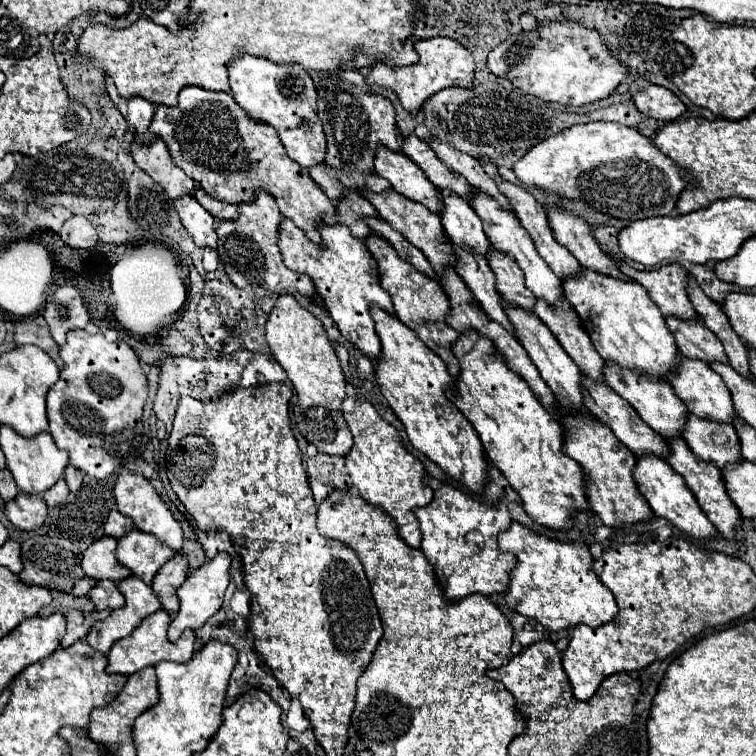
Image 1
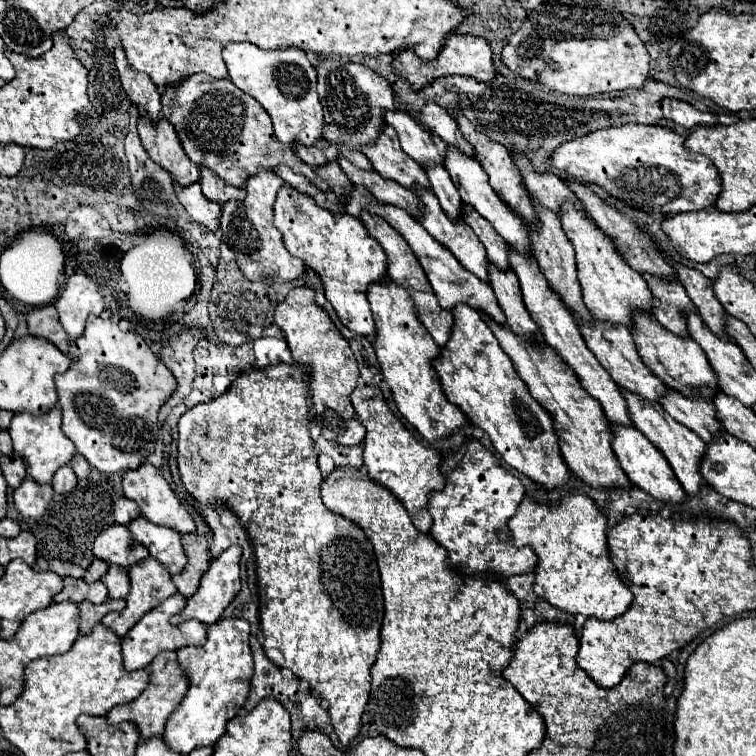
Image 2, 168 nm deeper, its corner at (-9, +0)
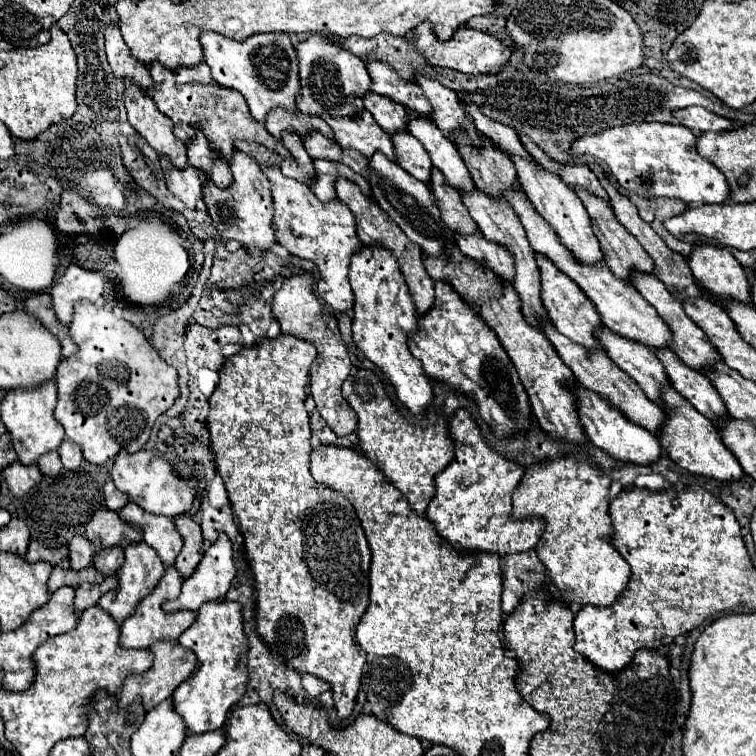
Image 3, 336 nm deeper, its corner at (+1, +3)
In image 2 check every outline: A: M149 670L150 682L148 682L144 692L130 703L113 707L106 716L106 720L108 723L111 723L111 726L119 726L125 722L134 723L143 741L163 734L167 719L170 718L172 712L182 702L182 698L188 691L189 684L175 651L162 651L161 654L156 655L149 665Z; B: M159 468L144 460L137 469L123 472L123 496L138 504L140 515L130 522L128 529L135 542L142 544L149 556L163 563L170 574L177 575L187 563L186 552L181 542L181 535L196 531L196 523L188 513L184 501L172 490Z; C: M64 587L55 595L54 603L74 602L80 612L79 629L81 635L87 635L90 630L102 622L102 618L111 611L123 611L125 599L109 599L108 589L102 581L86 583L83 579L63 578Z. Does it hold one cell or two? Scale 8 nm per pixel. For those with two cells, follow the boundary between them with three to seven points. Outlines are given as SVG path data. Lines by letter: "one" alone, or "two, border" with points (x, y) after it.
A: one
B: two, border (140, 514), (151, 522), (171, 526), (181, 534)
C: two, border (107, 597), (105, 601), (98, 604), (91, 601), (83, 601), (77, 604)

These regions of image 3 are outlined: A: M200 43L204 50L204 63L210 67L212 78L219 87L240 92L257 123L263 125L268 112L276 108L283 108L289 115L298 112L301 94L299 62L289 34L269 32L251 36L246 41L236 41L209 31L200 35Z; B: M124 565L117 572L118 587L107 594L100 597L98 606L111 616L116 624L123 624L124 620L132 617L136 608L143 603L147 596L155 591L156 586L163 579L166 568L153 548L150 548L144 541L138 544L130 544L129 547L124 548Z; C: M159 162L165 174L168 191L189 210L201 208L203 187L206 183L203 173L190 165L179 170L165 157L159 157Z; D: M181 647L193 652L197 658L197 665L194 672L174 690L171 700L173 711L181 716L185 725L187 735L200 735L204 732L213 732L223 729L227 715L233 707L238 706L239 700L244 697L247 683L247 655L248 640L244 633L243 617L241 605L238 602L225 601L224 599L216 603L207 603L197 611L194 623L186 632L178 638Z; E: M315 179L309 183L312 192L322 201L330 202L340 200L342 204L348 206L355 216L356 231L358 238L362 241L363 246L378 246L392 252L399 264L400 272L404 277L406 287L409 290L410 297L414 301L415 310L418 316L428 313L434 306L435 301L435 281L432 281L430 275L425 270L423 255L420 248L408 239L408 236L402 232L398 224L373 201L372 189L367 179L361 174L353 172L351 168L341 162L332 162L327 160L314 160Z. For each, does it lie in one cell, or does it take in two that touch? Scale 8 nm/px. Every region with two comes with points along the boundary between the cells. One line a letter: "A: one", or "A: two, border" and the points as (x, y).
A: one
B: one
C: one
D: one
E: two, border (337, 198), (335, 181), (338, 178), (344, 178), (353, 182), (371, 200)

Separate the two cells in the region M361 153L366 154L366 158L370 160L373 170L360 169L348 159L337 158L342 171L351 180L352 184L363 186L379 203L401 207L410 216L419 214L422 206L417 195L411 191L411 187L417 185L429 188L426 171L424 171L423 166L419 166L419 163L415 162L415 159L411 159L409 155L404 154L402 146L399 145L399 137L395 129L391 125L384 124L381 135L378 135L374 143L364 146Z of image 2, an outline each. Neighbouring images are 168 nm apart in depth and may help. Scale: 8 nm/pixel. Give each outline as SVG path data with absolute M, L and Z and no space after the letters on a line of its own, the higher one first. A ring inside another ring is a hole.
M384 124L381 135L374 143L364 146L361 153L366 154L373 170L385 179L392 179L407 189L415 185L429 188L423 166L404 154L399 137L391 125Z
M339 157L337 160L352 184L363 186L379 203L401 207L410 216L415 216L421 211L421 203L411 189L407 189L392 179L385 179L376 170L360 169L343 157Z

